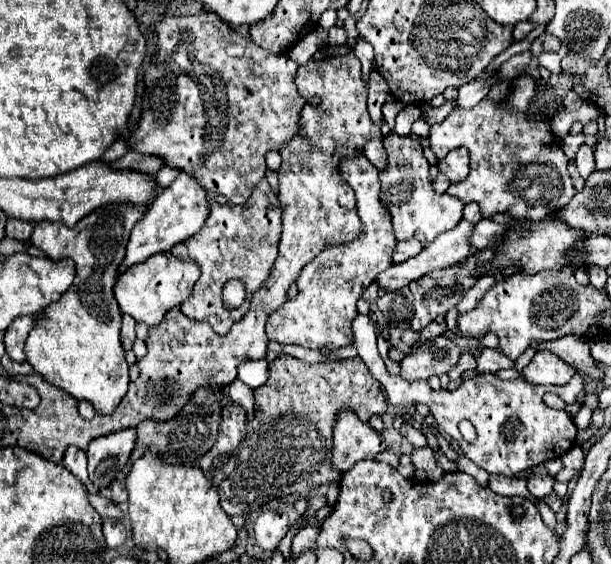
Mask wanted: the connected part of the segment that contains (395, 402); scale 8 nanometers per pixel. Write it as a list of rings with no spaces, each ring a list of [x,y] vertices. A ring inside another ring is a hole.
[[[357,315],[353,321],[353,337],[355,337],[355,349],[363,363],[369,367],[373,377],[383,385],[389,405],[393,405],[399,411],[413,411],[413,403],[425,403],[429,405],[435,423],[451,435],[463,455],[483,467],[489,473],[497,475],[517,475],[523,469],[531,469],[535,465],[541,465],[545,461],[557,459],[563,453],[567,453],[577,435],[577,427],[567,411],[555,411],[543,403],[545,393],[559,395],[565,403],[575,403],[579,391],[583,391],[583,377],[575,375],[567,385],[563,387],[541,387],[533,385],[525,379],[515,381],[503,381],[497,375],[475,375],[473,379],[463,381],[455,391],[433,391],[427,381],[405,381],[403,377],[391,377],[387,373],[387,367],[377,351],[377,337],[373,321],[367,315]],[[469,419],[477,429],[477,441],[467,443],[463,441],[457,425],[459,421]]]

